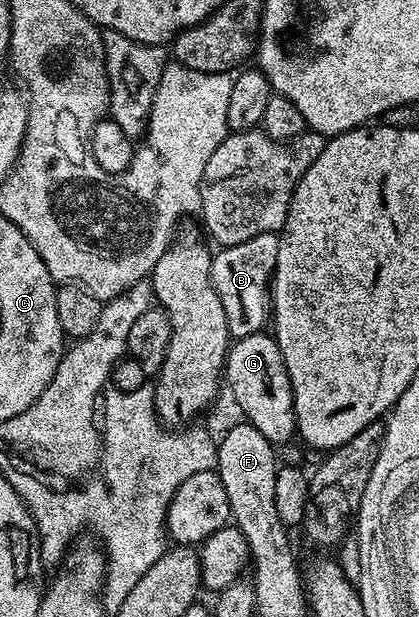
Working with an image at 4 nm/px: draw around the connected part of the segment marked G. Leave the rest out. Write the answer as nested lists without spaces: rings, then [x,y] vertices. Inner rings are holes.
[[[268,333],[247,335],[235,340],[228,348],[226,387],[232,390],[236,403],[247,422],[262,433],[273,445],[281,445],[297,434],[296,406],[292,396],[290,377],[275,338]]]

